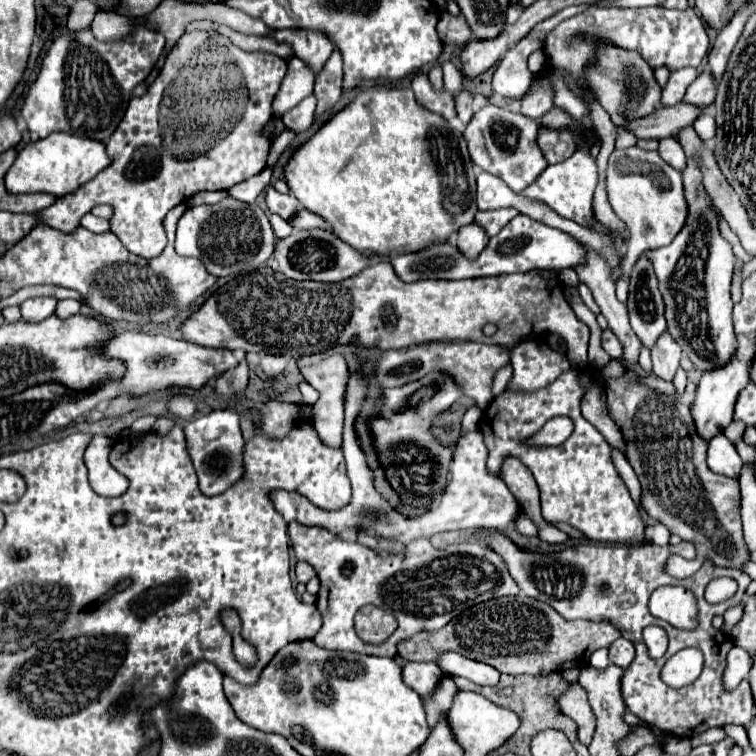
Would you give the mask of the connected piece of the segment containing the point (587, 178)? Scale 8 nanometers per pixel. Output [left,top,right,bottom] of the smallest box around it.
[526,145,598,227]

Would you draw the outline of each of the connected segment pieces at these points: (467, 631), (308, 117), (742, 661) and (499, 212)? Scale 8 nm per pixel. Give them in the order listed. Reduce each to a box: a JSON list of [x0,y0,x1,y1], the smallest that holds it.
[[398,595,618,675],[282,95,316,133],[722,645,752,691],[474,207,518,237]]

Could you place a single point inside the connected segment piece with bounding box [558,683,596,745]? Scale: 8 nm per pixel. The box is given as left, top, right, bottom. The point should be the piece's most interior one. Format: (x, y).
(573, 702)

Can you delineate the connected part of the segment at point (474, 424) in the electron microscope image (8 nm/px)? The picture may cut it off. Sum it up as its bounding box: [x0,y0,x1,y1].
[462,406,480,431]

